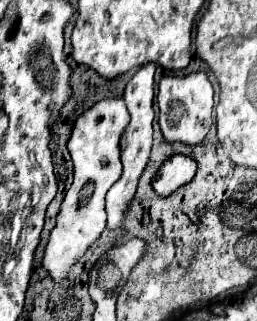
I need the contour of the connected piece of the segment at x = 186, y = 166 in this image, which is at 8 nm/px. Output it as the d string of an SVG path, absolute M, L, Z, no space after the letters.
M176 154L172 160L166 160L160 172L152 180L152 188L158 196L170 196L180 186L188 184L196 176L196 162L188 156Z

